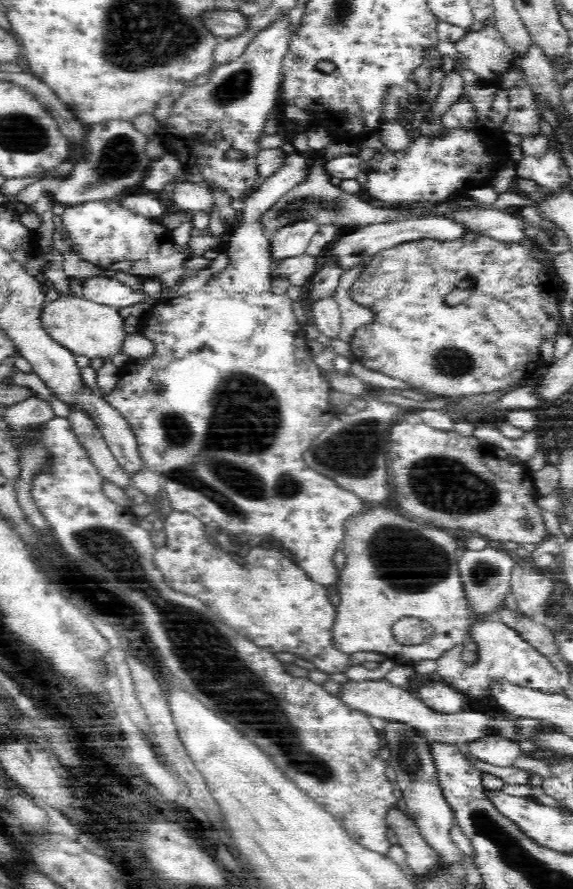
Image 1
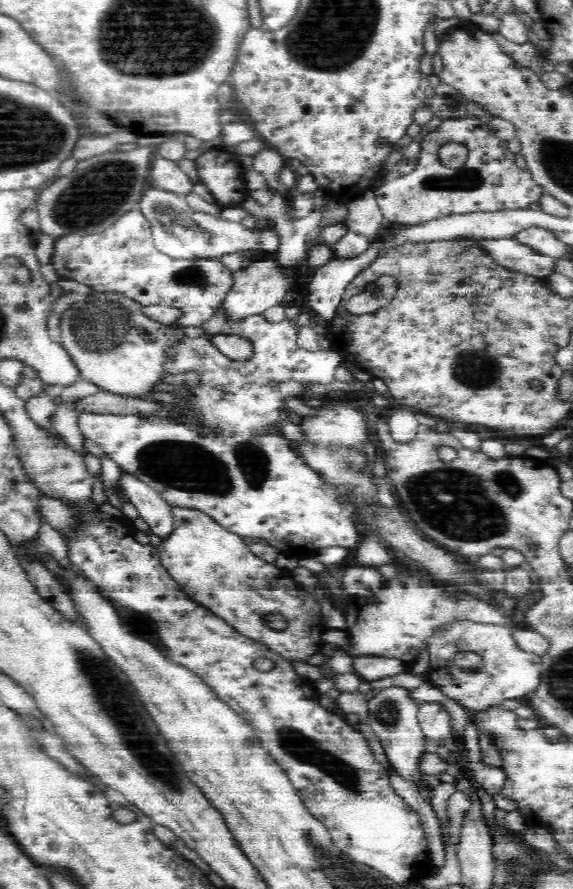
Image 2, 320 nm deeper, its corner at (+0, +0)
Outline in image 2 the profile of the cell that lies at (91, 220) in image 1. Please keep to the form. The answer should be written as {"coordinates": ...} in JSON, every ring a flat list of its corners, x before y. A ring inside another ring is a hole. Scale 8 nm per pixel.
{"coordinates":[[139,209,126,212,110,228,102,232,64,234,62,238,56,240,56,252,53,254,52,264,62,279,76,280,99,293,122,293,143,306,158,304,182,310,182,318,171,325,174,329,186,326,200,327,202,322,210,319,214,310,223,306,226,294,234,284,233,273,219,258,174,259,158,250,153,244,150,223]]}

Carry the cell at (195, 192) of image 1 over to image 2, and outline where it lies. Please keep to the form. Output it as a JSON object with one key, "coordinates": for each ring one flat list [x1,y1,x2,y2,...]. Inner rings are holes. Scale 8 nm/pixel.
{"coordinates":[[156,155,148,177,152,178,154,187,182,196,192,193,194,186,193,181,180,170,176,162]]}

